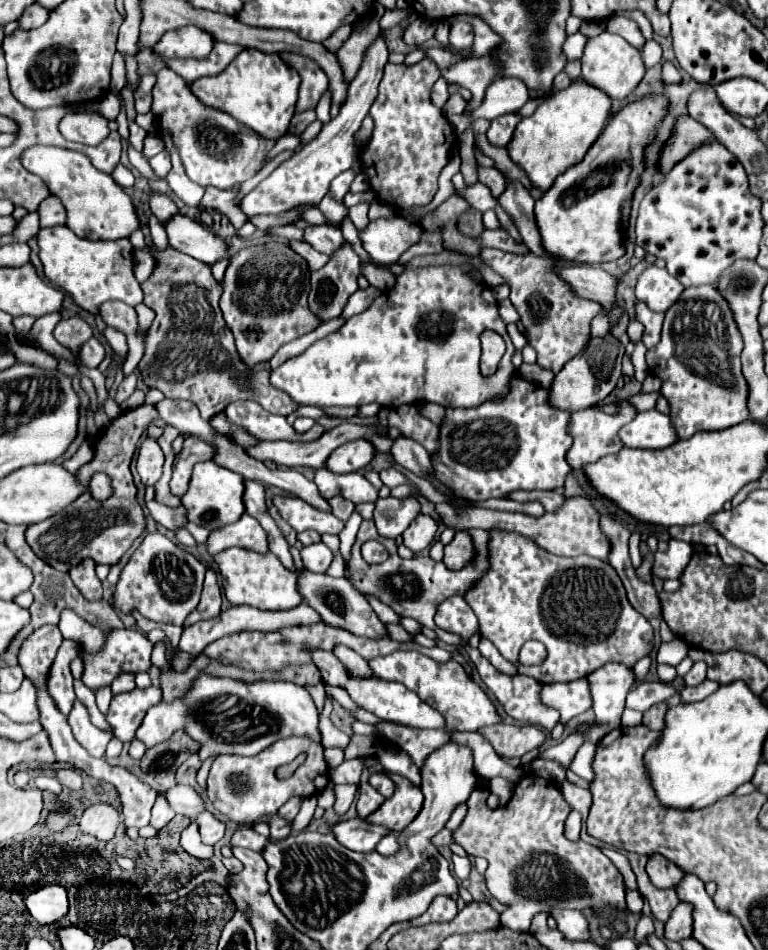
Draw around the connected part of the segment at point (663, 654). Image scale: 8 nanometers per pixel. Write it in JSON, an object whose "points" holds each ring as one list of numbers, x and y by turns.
{"points":[[675,639,671,643,661,643,659,651,657,651,657,663,667,663,667,665,673,665,677,667,681,663,683,657,687,657,687,643]]}

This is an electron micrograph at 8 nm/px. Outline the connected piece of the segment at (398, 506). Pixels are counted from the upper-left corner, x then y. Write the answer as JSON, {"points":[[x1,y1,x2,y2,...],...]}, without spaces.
{"points":[[417,497,411,499,377,499,375,501,375,511,373,511,373,521,377,525,377,531,387,537,387,539,397,539,409,523,419,515,421,505]]}

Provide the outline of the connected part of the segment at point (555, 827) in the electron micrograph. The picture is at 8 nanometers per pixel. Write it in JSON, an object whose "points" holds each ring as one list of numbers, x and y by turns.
{"points":[[527,771,521,781,515,783,513,797,497,807,489,809,487,807,487,797,491,791,487,787,475,787,471,797,467,799,467,815,461,821,461,825,453,831,453,839,457,845,461,845,467,855,471,857,485,857,489,861,485,881,489,893,505,905,505,911,501,913,501,923,507,925,509,929,515,929,519,933,527,933,533,917,537,913,551,915,553,909,613,909,613,911,623,911,625,909,625,883,623,875,617,871,617,867,603,855,601,849,577,841,571,843,563,835,563,825,567,815,571,813,571,807,563,799,561,791,557,785,551,783,539,783,537,773]]}

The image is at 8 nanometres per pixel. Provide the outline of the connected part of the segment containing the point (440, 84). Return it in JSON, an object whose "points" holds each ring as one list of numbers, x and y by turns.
{"points":[[439,79,435,85,433,85,433,93,431,93,431,103,437,105,437,107,443,107,445,101,449,99,449,91,447,91,447,83,445,79]]}

